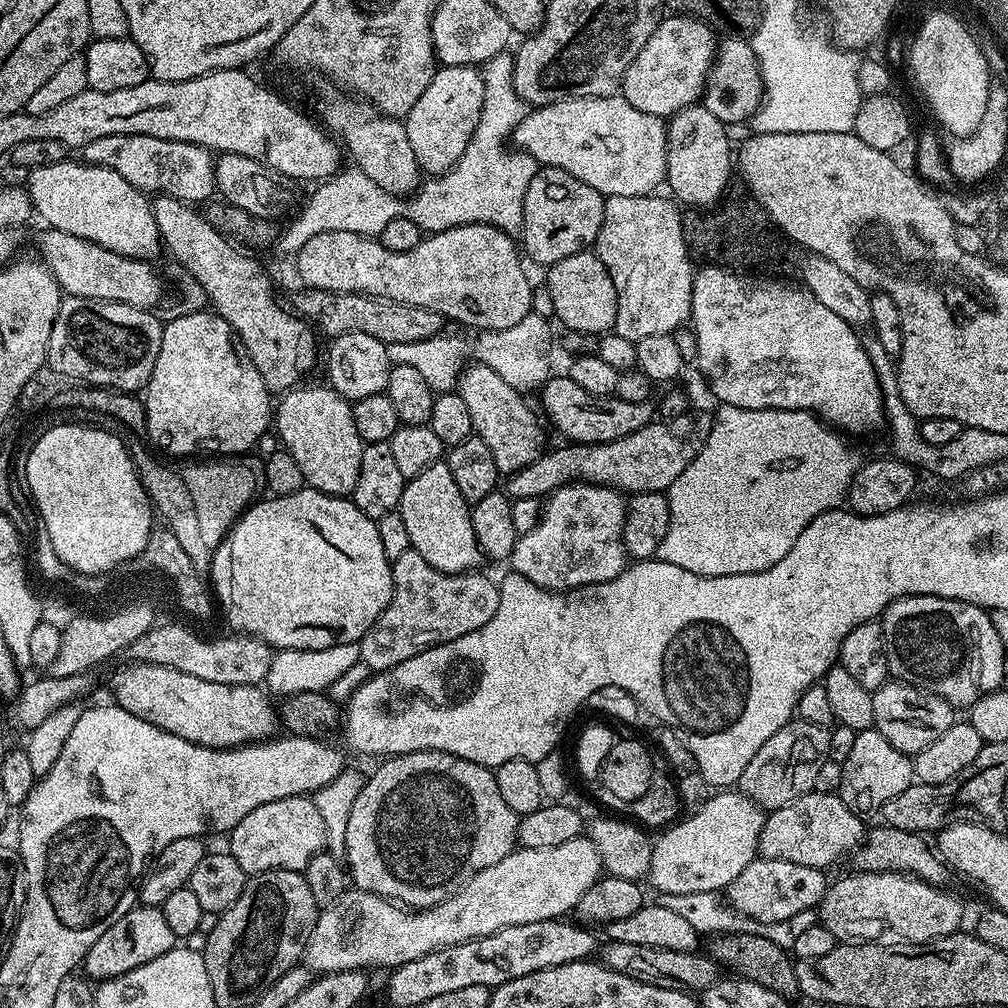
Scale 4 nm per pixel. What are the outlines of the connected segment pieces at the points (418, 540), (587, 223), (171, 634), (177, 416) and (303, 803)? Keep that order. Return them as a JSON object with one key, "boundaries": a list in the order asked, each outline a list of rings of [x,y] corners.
{"boundaries":[[[[447,463],[431,464],[422,474],[407,481],[402,490],[398,509],[406,534],[410,534],[412,548],[434,566],[446,574],[471,572],[481,567],[482,553],[478,540],[474,538],[472,510],[467,500],[462,498],[454,474],[450,474]]],[[[541,167],[530,181],[530,190],[526,190],[524,199],[523,255],[536,264],[551,266],[562,258],[570,258],[570,254],[591,249],[598,238],[598,230],[602,230],[604,202],[605,197],[598,190],[594,190],[594,186],[586,186],[586,182],[574,178],[574,174],[566,174],[566,170],[557,168]]],[[[157,623],[142,638],[130,642],[126,650],[129,661],[138,664],[166,666],[170,670],[178,670],[182,674],[190,674],[194,678],[202,678],[202,682],[218,682],[226,686],[260,686],[268,679],[270,662],[274,655],[272,645],[256,636],[243,634],[227,634],[217,640],[203,640],[195,636],[188,628],[180,624]]],[[[211,310],[186,314],[186,318],[174,318],[164,324],[158,362],[154,362],[142,399],[148,419],[147,439],[162,451],[173,452],[176,456],[196,451],[212,452],[208,454],[247,453],[244,451],[263,438],[264,431],[274,420],[274,400],[266,382],[262,382],[262,374],[258,374],[254,362],[250,362],[240,347],[231,326]]],[[[287,796],[266,802],[266,806],[258,806],[258,810],[250,810],[250,814],[246,814],[246,818],[242,818],[242,822],[232,828],[227,840],[227,851],[246,874],[279,868],[303,873],[307,863],[318,853],[325,851],[326,829],[322,814],[318,814],[315,799],[308,796]]]]}

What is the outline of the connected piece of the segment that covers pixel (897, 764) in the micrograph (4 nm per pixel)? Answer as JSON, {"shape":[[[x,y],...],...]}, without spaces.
{"shape":[[[875,727],[865,732],[858,732],[854,738],[854,747],[843,764],[842,782],[839,798],[852,812],[861,818],[868,818],[871,812],[879,813],[890,802],[890,798],[902,794],[914,782],[912,760],[909,753],[894,750],[886,738],[876,731]]]}

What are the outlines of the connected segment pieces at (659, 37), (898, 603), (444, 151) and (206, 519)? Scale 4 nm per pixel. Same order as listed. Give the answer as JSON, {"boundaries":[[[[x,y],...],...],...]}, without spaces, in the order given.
{"boundaries":[[[[687,14],[665,15],[620,80],[624,100],[642,110],[642,114],[661,118],[670,118],[697,103],[704,95],[705,80],[716,59],[717,45],[717,33],[704,21]]],[[[903,596],[894,602],[890,602],[890,606],[886,606],[882,617],[884,626],[884,641],[886,642],[886,658],[888,659],[888,671],[901,684],[913,684],[915,688],[920,688],[923,692],[934,694],[938,698],[942,698],[947,704],[952,705],[957,710],[967,710],[972,707],[978,698],[982,698],[987,692],[997,691],[1001,687],[1000,684],[1004,680],[1004,657],[1006,651],[1002,646],[1002,640],[999,638],[994,624],[989,616],[987,608],[979,608],[970,602],[962,602],[961,600],[947,600],[946,598],[938,598],[937,596]]],[[[470,64],[437,67],[434,78],[430,78],[430,86],[426,86],[418,102],[414,102],[410,114],[403,117],[406,138],[410,138],[410,147],[414,150],[414,158],[418,158],[421,173],[429,177],[440,176],[462,158],[466,146],[470,146],[470,138],[474,138],[483,97],[484,73],[479,67]]],[[[212,458],[209,459],[212,460],[209,464],[192,464],[188,469],[183,469],[186,490],[190,490],[190,499],[194,502],[199,533],[205,545],[211,550],[219,548],[237,520],[261,495],[259,492],[262,492],[264,478],[263,463],[259,459],[257,461],[244,459],[248,458]]]]}

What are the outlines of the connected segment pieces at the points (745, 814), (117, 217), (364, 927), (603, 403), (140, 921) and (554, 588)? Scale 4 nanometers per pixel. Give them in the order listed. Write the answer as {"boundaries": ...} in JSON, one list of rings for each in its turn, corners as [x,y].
{"boundaries":[[[[720,790],[711,796],[706,802],[706,806],[702,806],[697,812],[685,815],[683,818],[677,819],[671,826],[663,829],[659,833],[658,839],[652,845],[652,857],[650,858],[650,870],[646,877],[647,883],[652,883],[656,887],[657,893],[666,894],[698,894],[699,892],[719,893],[721,890],[727,889],[728,885],[734,882],[734,878],[738,878],[738,874],[742,874],[742,870],[746,870],[746,866],[750,866],[750,862],[757,859],[760,851],[760,835],[766,819],[765,809],[759,804],[755,804],[750,797],[745,796],[739,790]]],[[[69,158],[57,164],[39,164],[27,173],[26,191],[33,213],[41,216],[47,227],[74,234],[74,238],[89,240],[135,260],[155,261],[156,255],[162,252],[162,241],[158,213],[148,201],[151,199],[130,186],[122,174],[114,174],[114,170],[106,166],[76,160]]],[[[581,838],[562,842],[562,846],[517,847],[510,854],[506,854],[502,862],[494,862],[494,866],[486,866],[486,870],[474,874],[474,878],[470,878],[470,882],[466,882],[460,892],[455,892],[433,908],[409,910],[399,903],[384,900],[378,894],[370,894],[363,892],[361,888],[353,887],[344,891],[336,902],[317,915],[314,930],[310,930],[310,938],[306,938],[302,963],[313,974],[354,972],[369,970],[368,968],[391,970],[406,962],[414,962],[414,958],[422,958],[439,948],[477,940],[506,926],[522,926],[526,922],[567,917],[575,909],[582,894],[586,894],[586,890],[590,890],[590,886],[594,886],[594,882],[599,880],[601,875],[598,850],[591,840]]],[[[567,374],[553,375],[542,385],[540,394],[549,422],[568,442],[578,444],[614,442],[618,438],[626,438],[626,434],[634,434],[634,430],[642,430],[642,426],[651,424],[654,420],[654,408],[651,403],[626,402],[614,394],[595,396],[582,390],[582,386],[578,386],[578,382],[574,382]]],[[[137,906],[122,914],[122,918],[118,918],[118,922],[88,948],[82,968],[96,982],[118,978],[130,970],[138,970],[138,966],[146,966],[146,962],[154,962],[154,958],[166,954],[177,944],[178,938],[174,930],[170,930],[160,908]]],[[[573,482],[556,489],[543,501],[540,521],[534,530],[517,539],[510,557],[511,571],[551,592],[568,592],[571,588],[585,588],[591,584],[610,582],[618,578],[630,563],[624,548],[624,519],[628,513],[625,497],[605,484]]]]}

